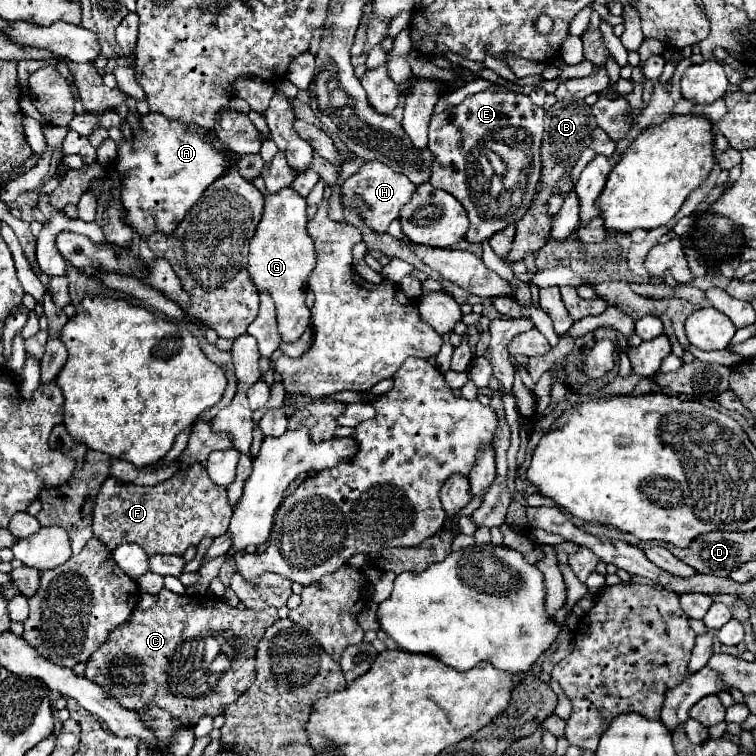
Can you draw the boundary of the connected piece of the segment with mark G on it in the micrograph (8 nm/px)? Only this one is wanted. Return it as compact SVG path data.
M262 176L252 180L258 190L264 192L266 204L262 220L256 228L256 234L250 242L248 256L248 274L258 288L258 292L266 292L272 296L278 314L278 332L284 342L296 342L310 326L310 308L306 306L308 294L308 278L316 266L316 248L312 238L308 236L306 224L306 200L294 192L292 188L284 188L278 194L266 194Z

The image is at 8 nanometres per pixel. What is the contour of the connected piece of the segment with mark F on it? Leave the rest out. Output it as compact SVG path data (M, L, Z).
M196 464L188 470L178 470L172 478L156 486L136 486L108 478L92 508L92 530L110 552L122 544L138 544L148 556L182 556L190 546L198 546L204 538L222 536L228 530L230 516L232 506L226 488L210 482L206 470Z

